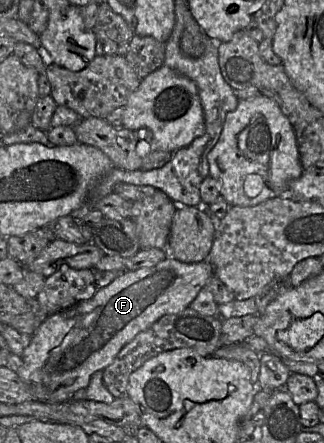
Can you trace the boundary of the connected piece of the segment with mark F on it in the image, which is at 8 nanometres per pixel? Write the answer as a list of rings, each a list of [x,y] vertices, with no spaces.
[[[168,256],[166,259],[159,262],[153,267],[145,267],[135,271],[121,272],[121,274],[116,277],[110,284],[105,287],[99,288],[92,298],[80,302],[67,310],[49,315],[49,317],[40,325],[37,331],[33,334],[31,343],[24,350],[24,353],[21,357],[23,360],[23,365],[18,370],[17,375],[27,383],[42,385],[50,391],[50,402],[42,403],[65,403],[70,401],[73,398],[74,393],[80,389],[86,388],[90,383],[92,375],[97,371],[103,371],[107,366],[109,366],[114,361],[119,352],[122,350],[122,348],[126,344],[131,342],[136,337],[136,335],[138,335],[142,331],[147,330],[161,317],[169,314],[178,313],[190,307],[191,303],[197,297],[200,290],[206,286],[208,280],[213,275],[213,267],[208,260],[203,260],[196,263],[184,263],[174,259],[171,256]]]

